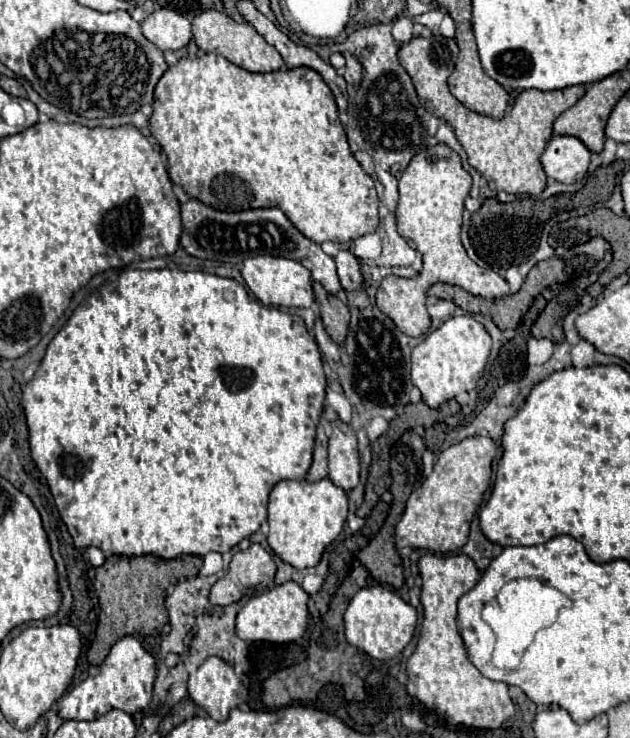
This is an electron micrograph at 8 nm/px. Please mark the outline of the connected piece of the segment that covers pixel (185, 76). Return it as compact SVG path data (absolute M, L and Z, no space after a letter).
M205 53L195 59L183 57L163 73L155 87L149 127L167 155L173 183L181 185L189 197L197 197L215 209L279 207L315 243L347 243L373 233L379 225L375 181L349 151L331 89L309 67L249 73L217 53Z

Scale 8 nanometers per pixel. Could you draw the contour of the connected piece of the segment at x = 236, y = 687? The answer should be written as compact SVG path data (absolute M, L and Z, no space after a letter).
M209 657L195 673L191 673L187 691L193 703L203 707L215 721L225 721L229 711L245 701L248 695L233 667L219 657Z

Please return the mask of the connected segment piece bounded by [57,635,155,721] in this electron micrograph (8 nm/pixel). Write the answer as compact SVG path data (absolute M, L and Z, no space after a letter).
M127 635L111 647L109 655L105 657L95 677L85 679L59 699L57 715L63 721L67 719L95 721L109 713L111 709L121 709L125 713L143 711L151 701L153 683L155 683L155 659L143 649L143 645L135 637Z

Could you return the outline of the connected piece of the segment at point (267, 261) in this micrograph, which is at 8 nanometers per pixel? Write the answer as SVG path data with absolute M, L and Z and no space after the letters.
M249 257L243 263L241 275L253 295L267 307L311 307L313 291L311 291L311 273L297 261L285 257Z

